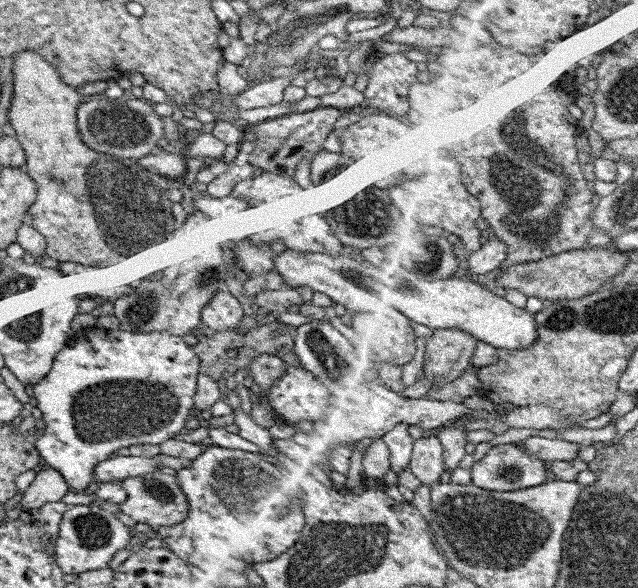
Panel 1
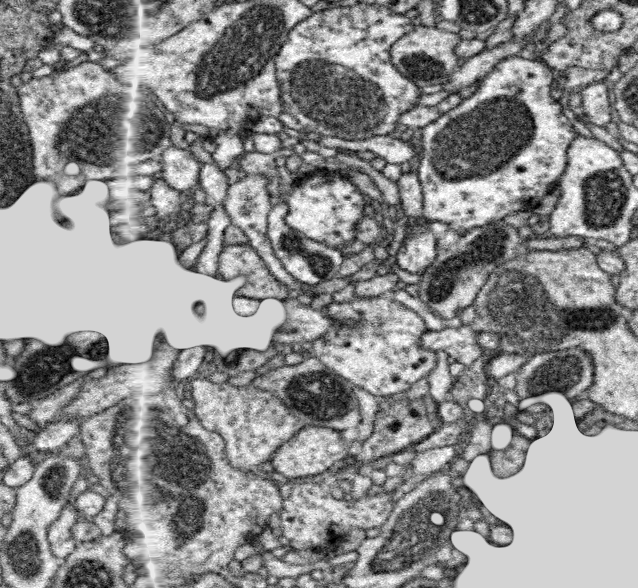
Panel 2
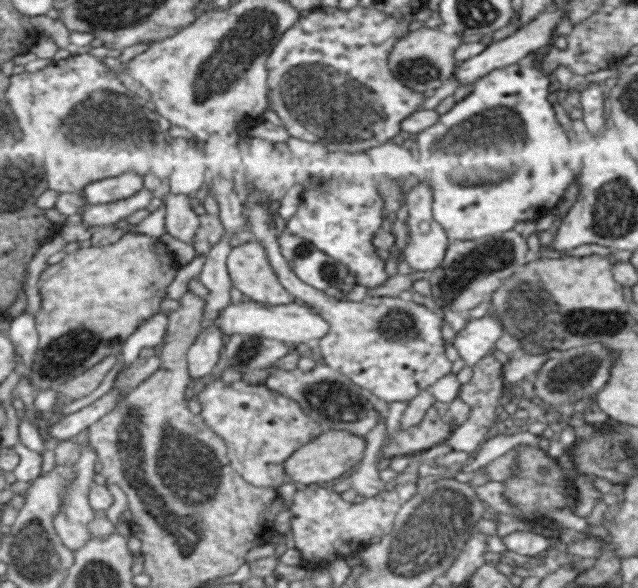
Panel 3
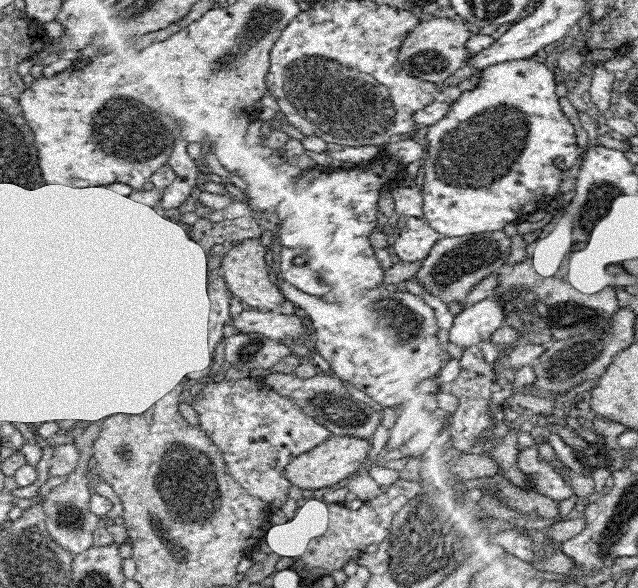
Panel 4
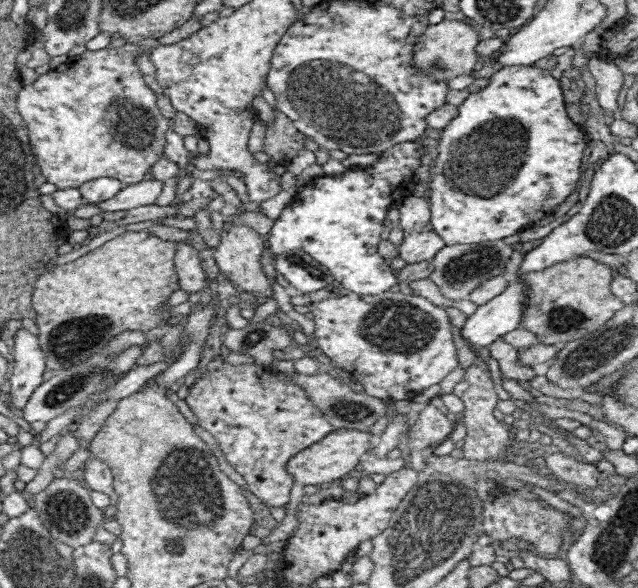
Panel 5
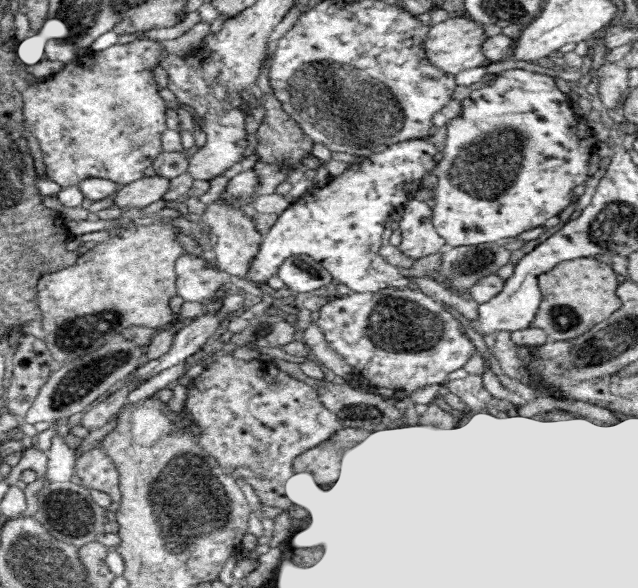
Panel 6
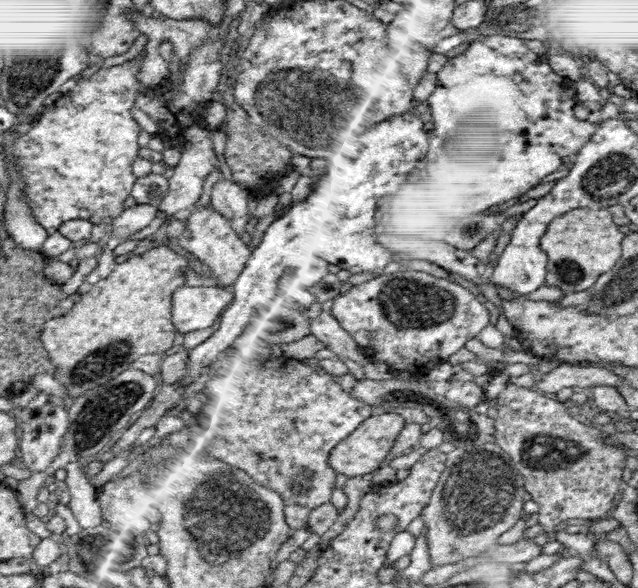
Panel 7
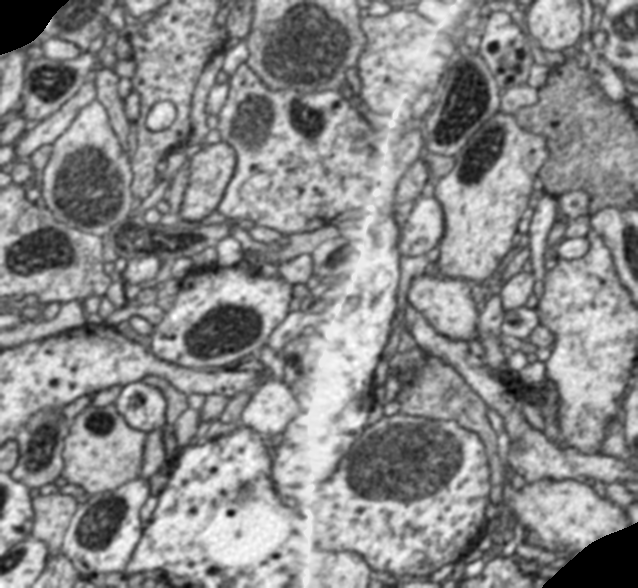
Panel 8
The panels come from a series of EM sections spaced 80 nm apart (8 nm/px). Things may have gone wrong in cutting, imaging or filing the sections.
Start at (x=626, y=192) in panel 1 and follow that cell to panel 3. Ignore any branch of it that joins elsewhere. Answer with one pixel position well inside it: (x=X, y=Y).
(x=36, y=562)

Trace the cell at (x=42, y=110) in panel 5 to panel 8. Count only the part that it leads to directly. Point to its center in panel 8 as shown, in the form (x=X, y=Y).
(x=593, y=317)

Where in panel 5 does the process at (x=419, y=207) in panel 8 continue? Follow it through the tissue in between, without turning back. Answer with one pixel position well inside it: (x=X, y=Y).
(x=191, y=279)

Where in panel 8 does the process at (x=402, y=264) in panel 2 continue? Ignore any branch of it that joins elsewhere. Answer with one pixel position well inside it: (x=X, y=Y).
(x=269, y=410)

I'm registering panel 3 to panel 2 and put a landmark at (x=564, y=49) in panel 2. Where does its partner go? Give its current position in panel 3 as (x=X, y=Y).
(x=556, y=54)

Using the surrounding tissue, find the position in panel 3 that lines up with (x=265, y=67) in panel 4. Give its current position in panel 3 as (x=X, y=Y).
(x=261, y=72)

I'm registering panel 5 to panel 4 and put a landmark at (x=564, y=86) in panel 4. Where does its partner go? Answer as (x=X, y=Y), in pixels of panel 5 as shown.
(x=568, y=91)

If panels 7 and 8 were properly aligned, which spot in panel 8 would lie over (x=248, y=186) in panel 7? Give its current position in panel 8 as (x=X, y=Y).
(x=430, y=362)

